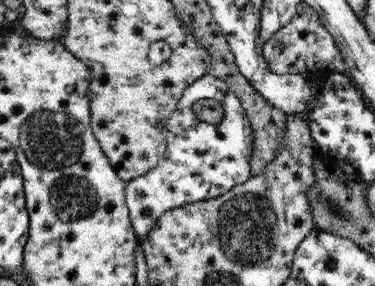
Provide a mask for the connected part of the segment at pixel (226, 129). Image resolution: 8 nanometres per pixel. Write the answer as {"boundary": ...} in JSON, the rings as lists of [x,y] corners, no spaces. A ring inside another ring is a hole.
{"boundary":[[[206,73],[196,82],[189,84],[182,93],[176,110],[168,118],[167,127],[170,130],[170,136],[167,136],[166,150],[158,166],[152,168],[150,172],[138,176],[138,178],[127,181],[125,188],[125,201],[129,208],[129,217],[139,240],[153,227],[158,217],[167,210],[183,204],[199,203],[218,198],[218,196],[232,190],[236,185],[244,184],[251,177],[249,160],[254,146],[251,124],[246,113],[240,107],[239,98],[223,80]],[[200,99],[217,100],[223,106],[224,118],[218,124],[202,121],[193,112],[192,105]]]}

